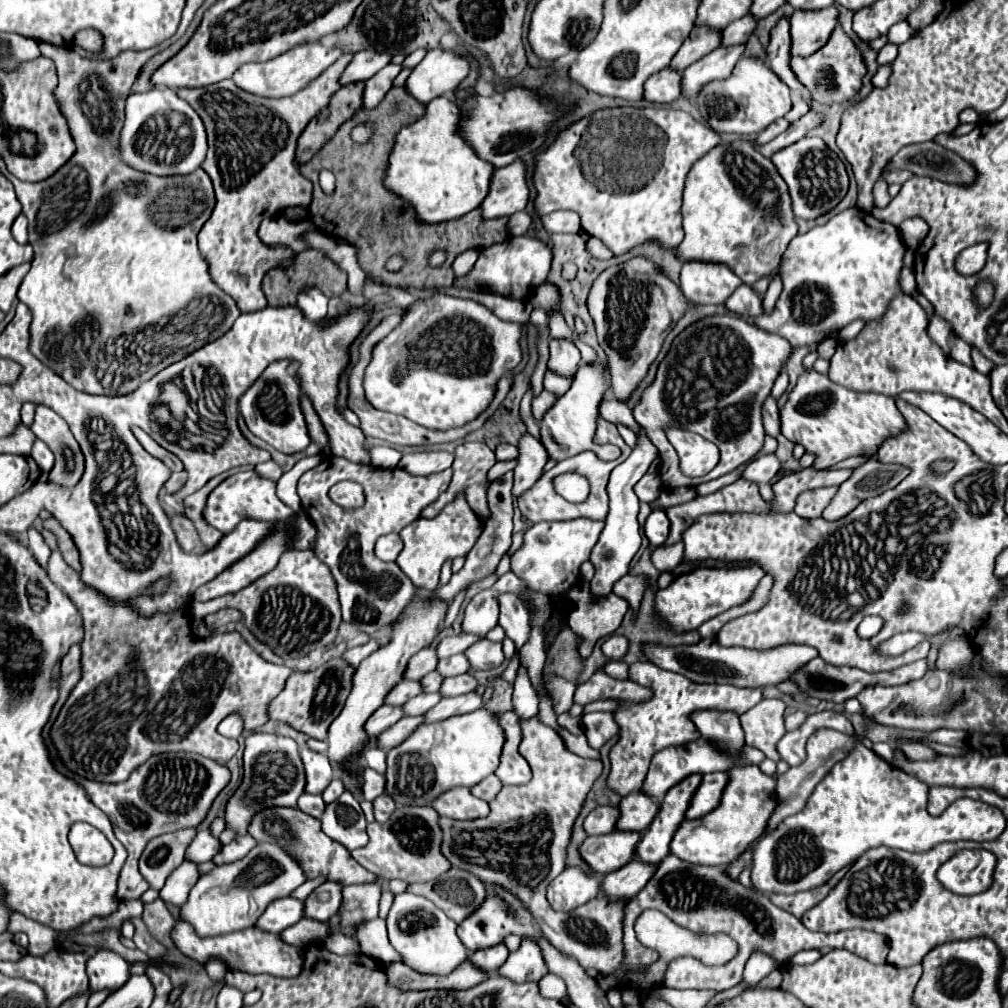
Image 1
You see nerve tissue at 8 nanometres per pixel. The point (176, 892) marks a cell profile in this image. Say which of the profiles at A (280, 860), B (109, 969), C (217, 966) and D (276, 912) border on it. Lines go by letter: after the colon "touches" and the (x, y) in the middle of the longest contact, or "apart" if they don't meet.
A: touches (189, 891)
B: apart
C: apart
D: apart

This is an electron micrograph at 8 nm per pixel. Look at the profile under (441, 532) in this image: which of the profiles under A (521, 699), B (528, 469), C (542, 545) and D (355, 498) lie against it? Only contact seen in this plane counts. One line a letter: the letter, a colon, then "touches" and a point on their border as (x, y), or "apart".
A: apart
B: apart
C: apart
D: apart

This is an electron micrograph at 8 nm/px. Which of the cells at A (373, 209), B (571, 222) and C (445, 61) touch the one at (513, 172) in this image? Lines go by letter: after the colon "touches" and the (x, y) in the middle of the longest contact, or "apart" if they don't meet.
A: touches (490, 218)
B: apart
C: apart

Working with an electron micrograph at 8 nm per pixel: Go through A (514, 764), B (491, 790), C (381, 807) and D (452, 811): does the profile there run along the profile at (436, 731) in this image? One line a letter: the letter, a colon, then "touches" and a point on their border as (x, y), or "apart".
A: touches (502, 742)
B: touches (481, 780)
C: touches (391, 798)
D: touches (449, 789)

